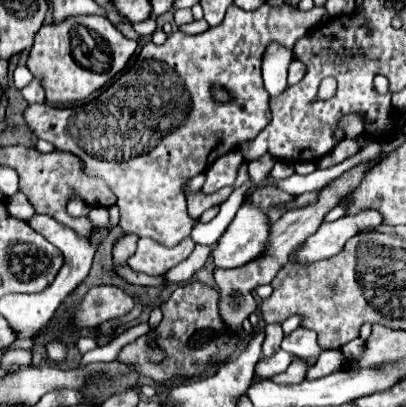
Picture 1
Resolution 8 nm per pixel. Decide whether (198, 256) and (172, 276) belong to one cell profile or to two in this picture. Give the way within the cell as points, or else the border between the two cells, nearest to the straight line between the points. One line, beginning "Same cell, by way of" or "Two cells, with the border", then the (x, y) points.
Same cell, by way of (185, 268)

